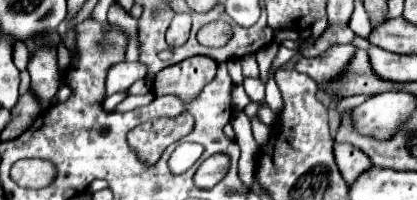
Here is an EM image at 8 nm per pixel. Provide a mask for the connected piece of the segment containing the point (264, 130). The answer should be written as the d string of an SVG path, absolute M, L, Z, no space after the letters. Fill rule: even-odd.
M252 117L252 131L254 131L254 139L258 145L266 143L268 141L268 135L270 135L270 127L268 125L262 125L256 117Z

